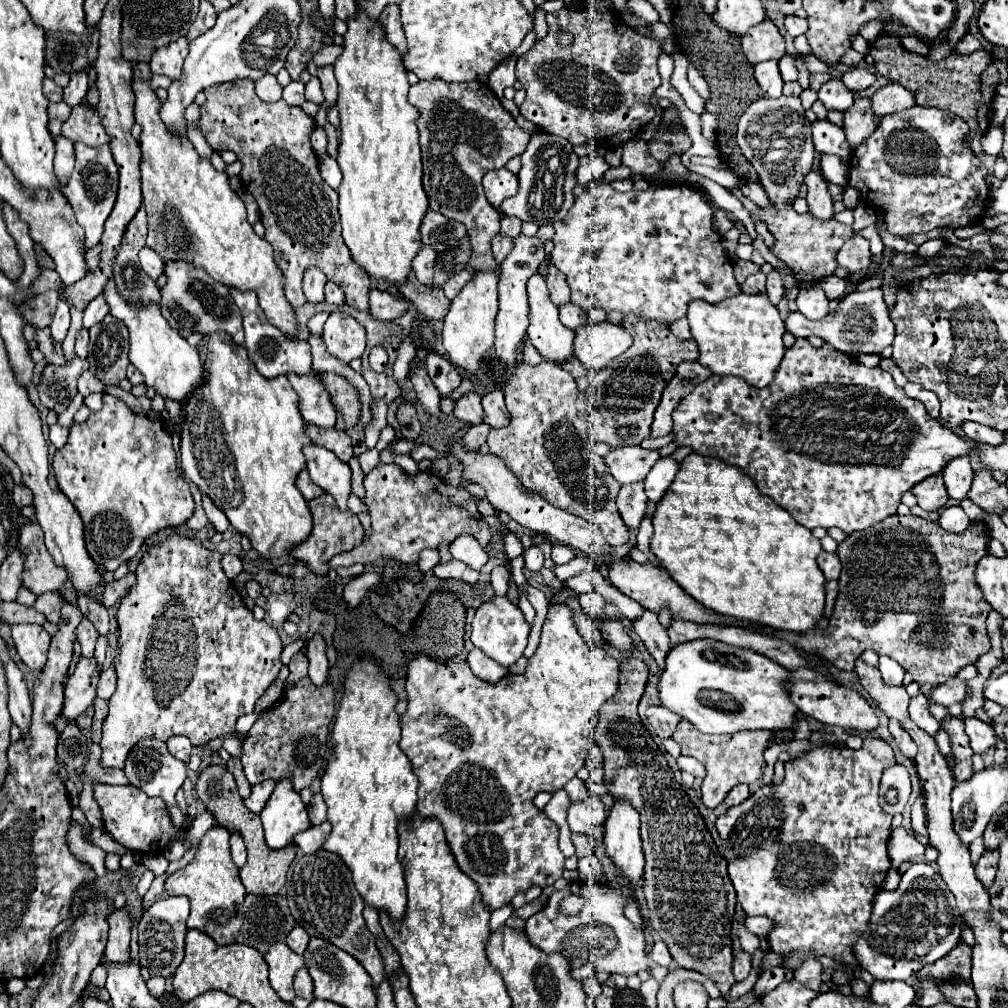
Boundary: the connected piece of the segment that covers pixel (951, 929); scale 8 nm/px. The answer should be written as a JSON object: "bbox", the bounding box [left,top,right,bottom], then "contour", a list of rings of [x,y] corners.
{"bbox":[852,863,964,981],"contour":[[[912,863],[902,875],[896,891],[878,891],[874,913],[864,933],[858,937],[852,953],[860,967],[880,981],[908,981],[924,965],[948,955],[960,941],[964,921],[956,909],[952,891],[930,863]]]}

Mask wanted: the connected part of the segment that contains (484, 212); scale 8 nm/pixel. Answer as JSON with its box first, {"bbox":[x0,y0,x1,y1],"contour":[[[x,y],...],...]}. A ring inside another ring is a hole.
{"bbox":[408,81,530,271],"contour":[[[420,81],[414,87],[410,87],[408,99],[420,111],[418,129],[420,129],[420,147],[422,147],[422,163],[424,163],[422,185],[428,195],[430,209],[442,213],[448,219],[464,223],[472,241],[472,257],[470,257],[472,269],[500,271],[500,265],[492,261],[492,253],[490,253],[490,241],[500,231],[500,213],[496,207],[488,203],[480,181],[490,169],[500,169],[506,165],[510,157],[522,155],[530,143],[530,133],[526,133],[516,125],[514,117],[502,107],[502,103],[490,91],[490,87],[480,81],[468,81],[458,85],[446,85],[444,81]]]}

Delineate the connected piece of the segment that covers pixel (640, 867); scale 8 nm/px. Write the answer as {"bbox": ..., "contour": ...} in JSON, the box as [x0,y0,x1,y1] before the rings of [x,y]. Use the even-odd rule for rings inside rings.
{"bbox":[604,801,644,881],"contour":[[[614,801],[604,823],[606,853],[628,881],[644,875],[644,853],[640,841],[638,811],[628,801]]]}

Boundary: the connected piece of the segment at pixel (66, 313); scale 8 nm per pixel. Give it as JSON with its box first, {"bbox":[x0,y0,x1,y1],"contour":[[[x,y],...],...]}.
{"bbox":[50,299,70,343],"contour":[[[64,299],[58,301],[58,309],[52,317],[52,323],[50,323],[50,333],[54,337],[54,341],[62,343],[66,333],[68,333],[68,327],[70,327],[70,307]]]}

